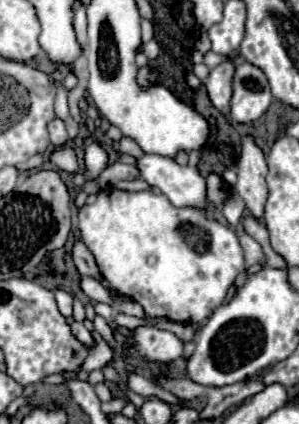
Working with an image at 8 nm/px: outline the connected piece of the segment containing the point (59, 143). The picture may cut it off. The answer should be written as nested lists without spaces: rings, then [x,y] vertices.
[[[55,117],[55,119],[47,125],[47,129],[49,129],[49,135],[51,135],[51,143],[53,143],[55,147],[63,147],[63,145],[69,141],[67,131],[65,131],[65,123],[63,123],[59,117]]]

